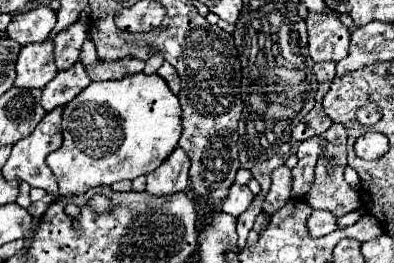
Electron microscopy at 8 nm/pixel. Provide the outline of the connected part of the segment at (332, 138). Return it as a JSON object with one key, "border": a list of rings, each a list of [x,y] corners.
{"border":[[[334,123],[324,137],[328,139],[328,145],[322,153],[322,157],[316,163],[316,179],[312,183],[312,189],[306,193],[306,201],[312,205],[312,209],[324,209],[330,211],[334,217],[342,217],[354,209],[360,207],[360,195],[344,181],[344,167],[346,167],[346,129],[344,125]]]}

